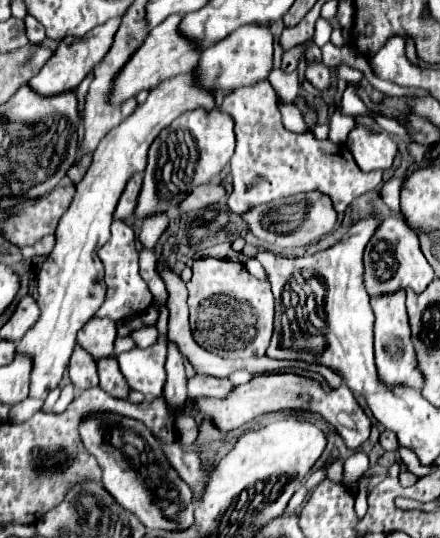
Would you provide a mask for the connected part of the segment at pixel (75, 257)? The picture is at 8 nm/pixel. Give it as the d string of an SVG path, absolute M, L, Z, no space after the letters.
M194 70L176 78L168 78L150 90L146 102L138 104L134 114L110 130L94 150L92 164L82 182L76 186L76 196L70 208L60 218L54 234L56 244L38 274L40 296L36 302L40 308L40 318L16 344L16 350L32 356L34 360L30 396L44 400L48 392L60 384L70 354L76 346L78 330L94 316L94 310L98 310L106 298L106 284L102 280L104 266L98 258L98 250L110 238L110 224L114 220L114 210L126 182L132 174L144 172L148 148L160 130L170 126L174 118L190 108L214 108L212 94L214 92L198 90L198 86L194 86Z

